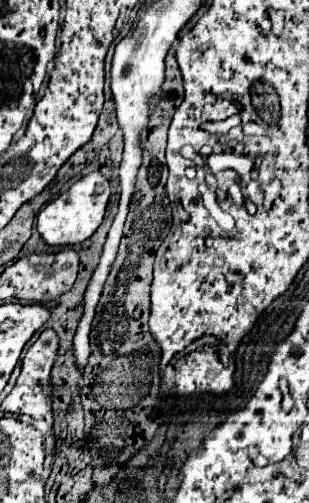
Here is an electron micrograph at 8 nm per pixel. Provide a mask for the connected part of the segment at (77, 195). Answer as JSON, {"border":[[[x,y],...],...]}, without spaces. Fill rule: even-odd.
{"border":[[[89,173],[73,183],[61,197],[51,201],[39,215],[37,215],[37,231],[47,245],[63,247],[63,245],[77,245],[89,239],[105,217],[105,209],[109,203],[109,181],[101,173]]]}

